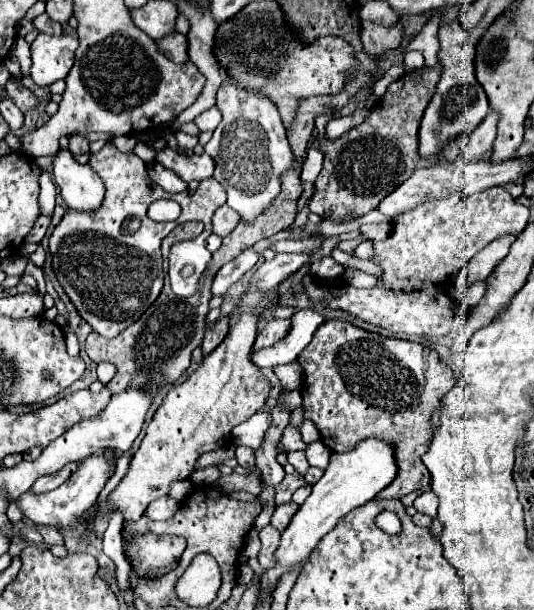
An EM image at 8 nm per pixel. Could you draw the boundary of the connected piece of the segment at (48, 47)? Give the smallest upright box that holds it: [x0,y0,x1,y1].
[29,34,77,86]

